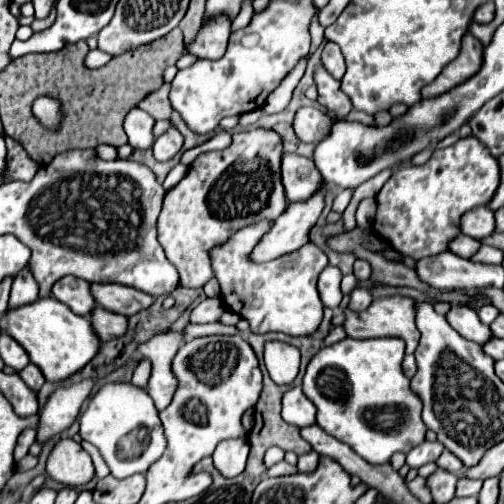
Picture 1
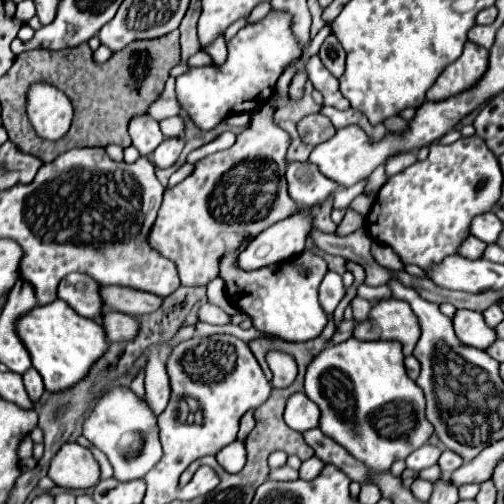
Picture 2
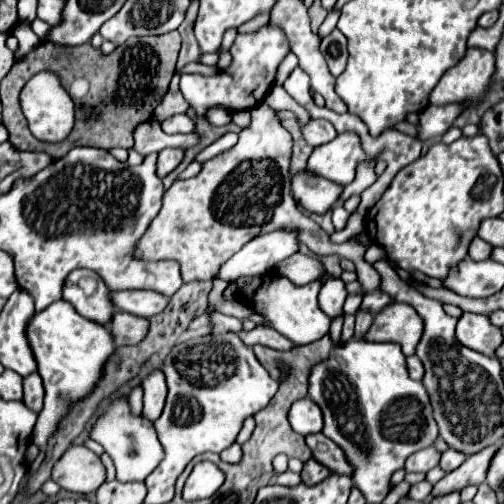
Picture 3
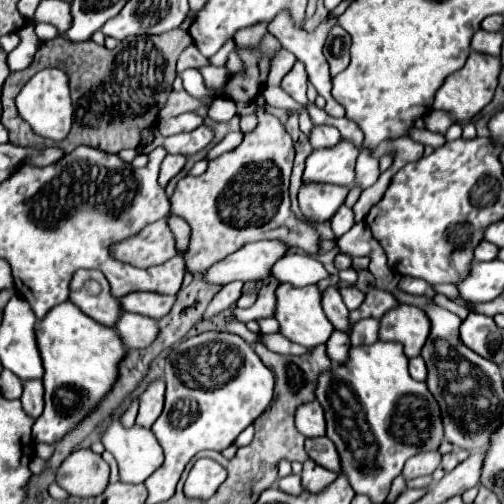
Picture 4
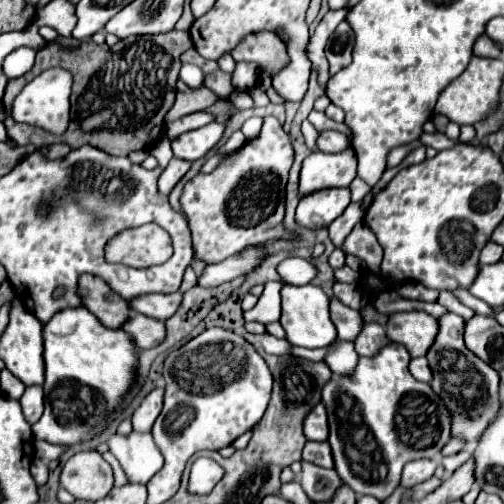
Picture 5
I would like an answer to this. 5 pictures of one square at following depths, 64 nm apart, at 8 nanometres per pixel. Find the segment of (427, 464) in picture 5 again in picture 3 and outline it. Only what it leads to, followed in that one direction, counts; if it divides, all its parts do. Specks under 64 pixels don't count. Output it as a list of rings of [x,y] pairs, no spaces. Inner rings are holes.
[[[432,446],[432,448],[426,448],[426,450],[414,452],[406,460],[406,472],[424,472],[426,474],[434,466],[438,466],[438,462],[440,462],[440,452]]]

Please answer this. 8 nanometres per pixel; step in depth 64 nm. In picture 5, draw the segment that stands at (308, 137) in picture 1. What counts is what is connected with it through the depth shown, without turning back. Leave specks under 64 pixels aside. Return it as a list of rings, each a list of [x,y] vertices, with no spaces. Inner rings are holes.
[[[326,130],[326,132],[320,132],[318,148],[320,148],[322,152],[336,154],[336,152],[344,152],[344,150],[352,148],[352,142],[350,142],[350,138],[348,138],[346,134],[342,134],[342,132]]]

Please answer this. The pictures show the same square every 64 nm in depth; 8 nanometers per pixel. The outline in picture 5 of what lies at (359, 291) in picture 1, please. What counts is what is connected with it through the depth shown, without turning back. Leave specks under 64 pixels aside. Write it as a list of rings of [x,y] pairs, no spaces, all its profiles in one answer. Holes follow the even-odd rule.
[[[364,324],[364,330],[360,332],[360,336],[354,342],[356,352],[360,356],[370,356],[370,358],[376,356],[388,344],[390,344],[390,340],[386,336],[384,326],[380,326],[380,324]]]

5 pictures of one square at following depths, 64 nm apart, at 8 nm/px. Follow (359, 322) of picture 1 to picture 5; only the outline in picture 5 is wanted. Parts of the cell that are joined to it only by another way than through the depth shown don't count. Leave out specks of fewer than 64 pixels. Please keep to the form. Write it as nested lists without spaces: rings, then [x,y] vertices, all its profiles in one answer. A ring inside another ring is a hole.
[[[396,312],[386,324],[386,334],[404,344],[412,358],[426,356],[438,336],[438,320],[426,312]]]

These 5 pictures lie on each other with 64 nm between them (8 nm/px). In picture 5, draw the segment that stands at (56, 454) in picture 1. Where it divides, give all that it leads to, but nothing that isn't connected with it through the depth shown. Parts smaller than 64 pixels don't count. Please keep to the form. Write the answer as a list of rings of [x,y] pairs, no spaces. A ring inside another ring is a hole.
[[[78,452],[62,468],[60,484],[76,500],[98,502],[114,488],[114,474],[100,452]]]

